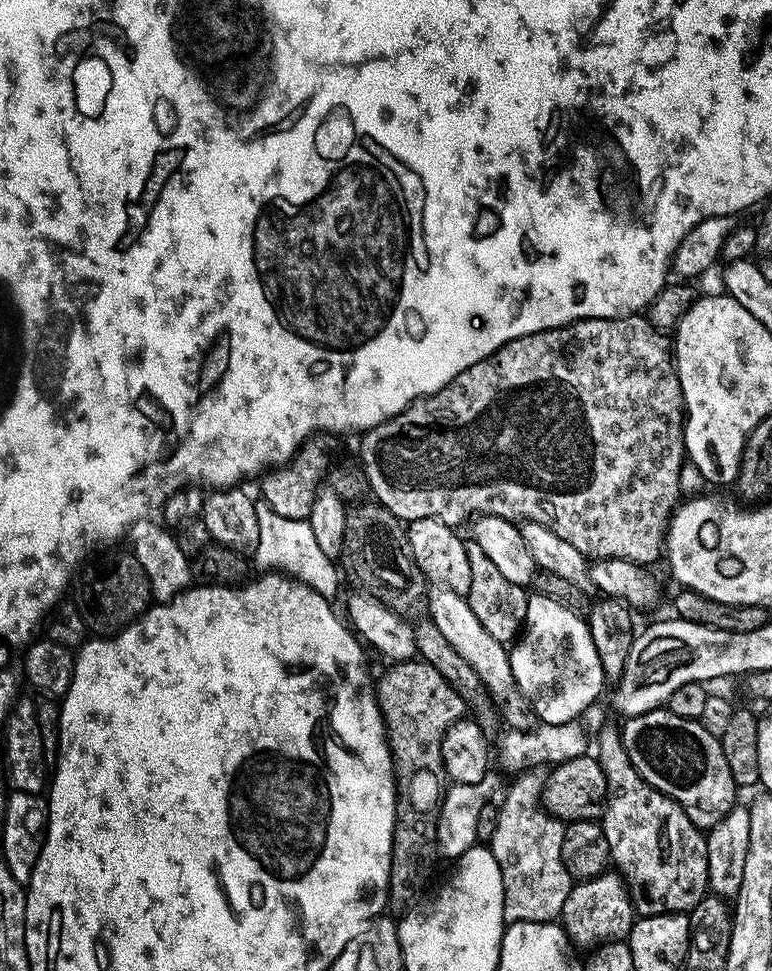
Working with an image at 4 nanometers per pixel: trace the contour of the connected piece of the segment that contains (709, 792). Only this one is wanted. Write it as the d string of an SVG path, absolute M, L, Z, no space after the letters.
M689 720L684 723L684 747L688 757L696 758L697 755L700 758L706 757L706 761L699 762L698 766L702 771L697 776L695 773L693 781L684 787L684 792L676 801L678 806L682 806L686 818L690 818L696 828L711 830L721 827L727 821L724 819L731 814L732 807L736 804L738 786L730 774L730 766L726 766L726 756L718 751L717 733L700 726L702 725L693 725Z

